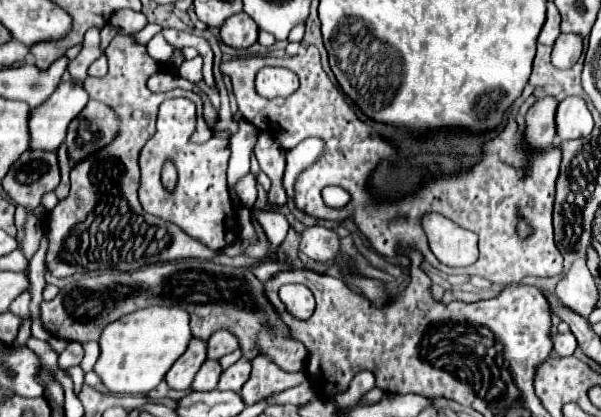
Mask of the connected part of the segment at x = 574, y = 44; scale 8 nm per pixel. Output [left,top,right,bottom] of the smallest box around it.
[552,34,582,68]

